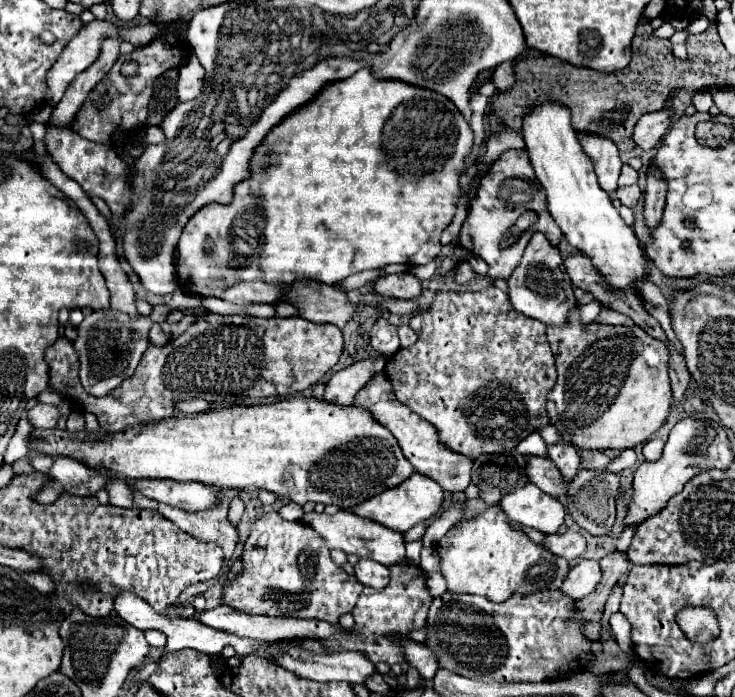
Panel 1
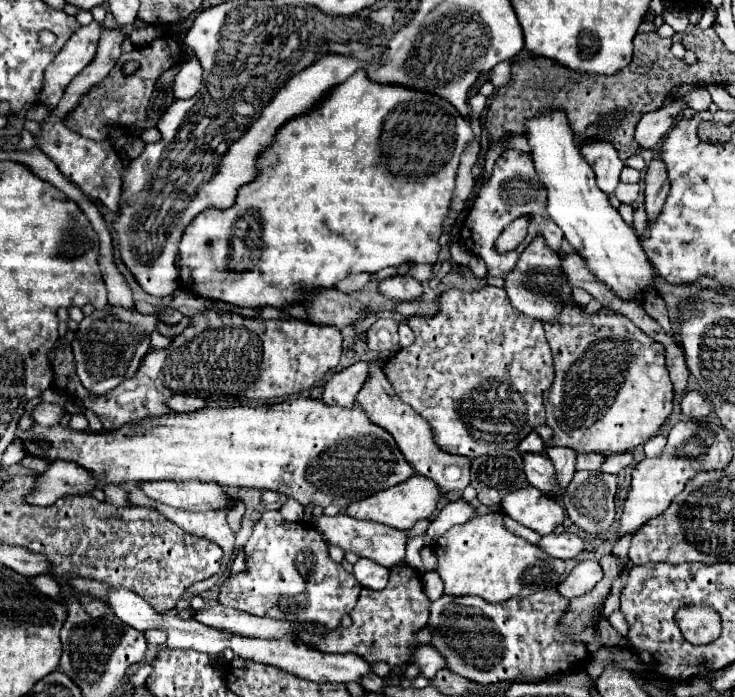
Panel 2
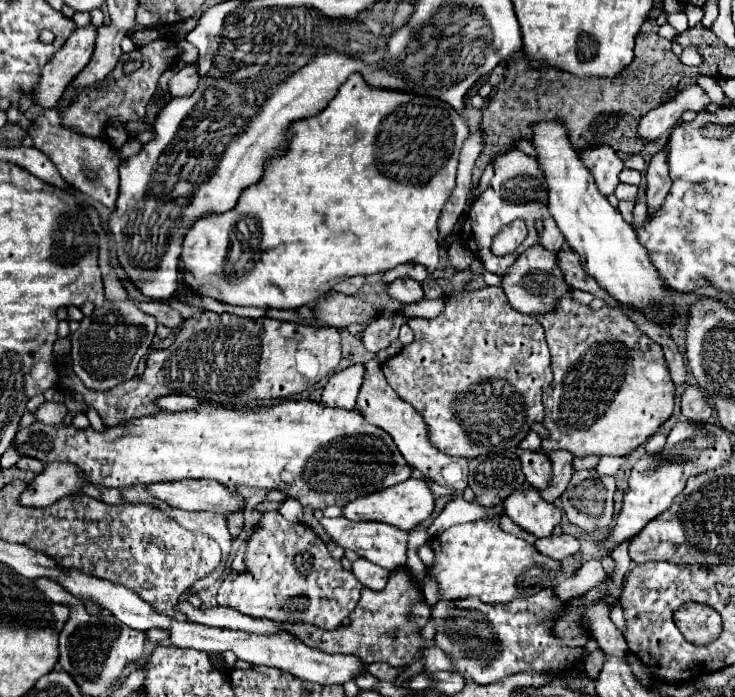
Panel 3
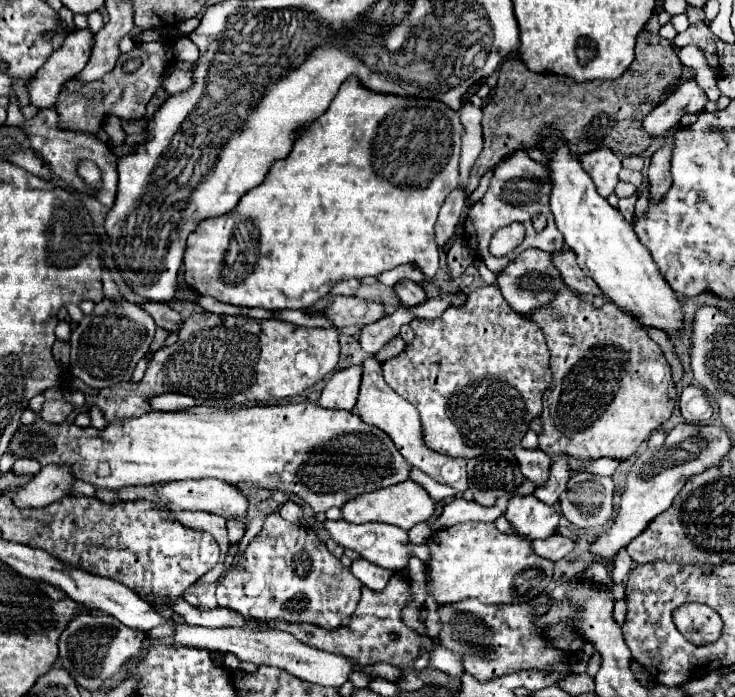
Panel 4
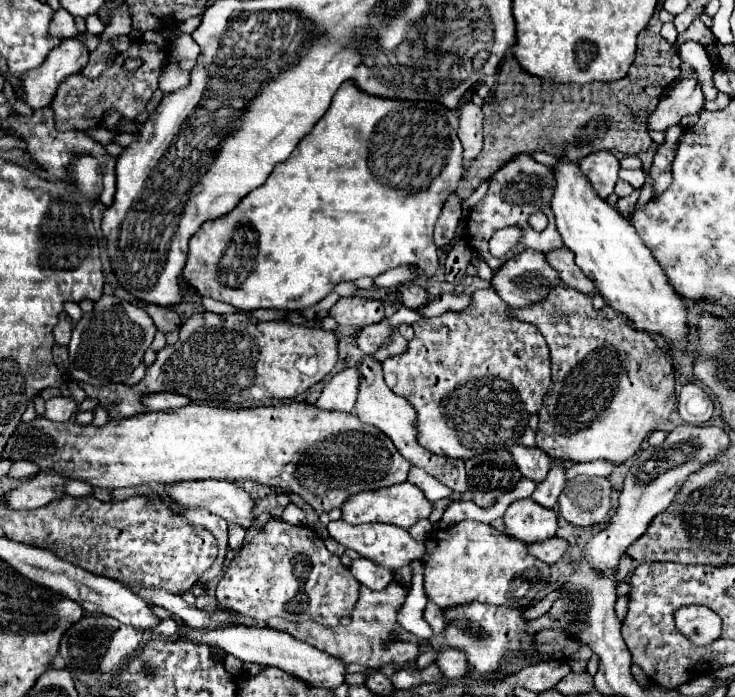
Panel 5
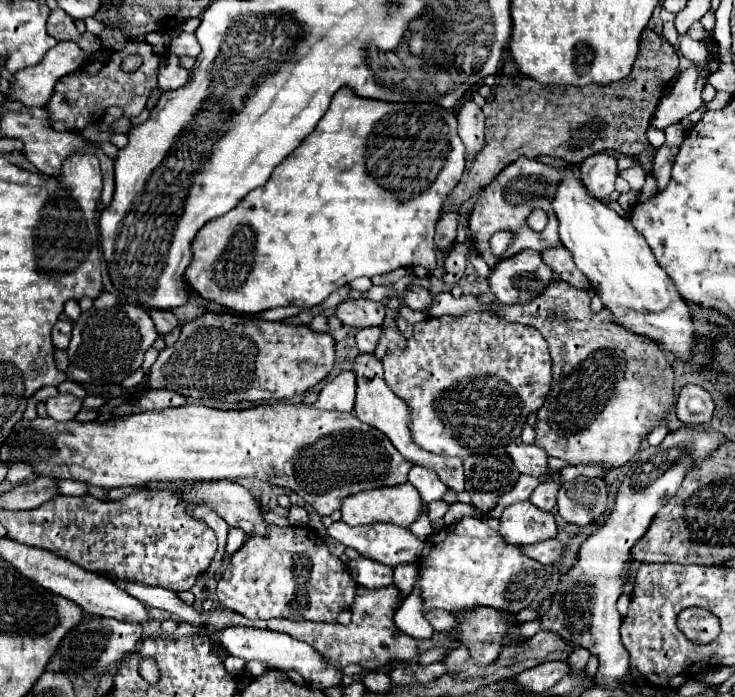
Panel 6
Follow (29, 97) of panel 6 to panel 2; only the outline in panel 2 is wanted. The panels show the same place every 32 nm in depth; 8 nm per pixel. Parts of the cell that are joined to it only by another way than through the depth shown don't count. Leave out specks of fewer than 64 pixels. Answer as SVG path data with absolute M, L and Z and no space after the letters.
M92 22L78 28L78 32L74 32L74 36L64 44L60 54L44 72L44 90L40 96L42 104L56 108L64 94L64 88L80 70L84 70L94 60L102 30L106 30L104 24Z

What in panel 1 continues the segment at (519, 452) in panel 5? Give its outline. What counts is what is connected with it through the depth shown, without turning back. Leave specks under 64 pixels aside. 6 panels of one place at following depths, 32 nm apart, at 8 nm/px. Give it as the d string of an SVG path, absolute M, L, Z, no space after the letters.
M530 456L526 472L528 472L530 482L534 482L542 492L546 492L550 496L556 496L556 498L568 496L570 482L562 480L560 470L556 468L556 464L552 464L552 460Z

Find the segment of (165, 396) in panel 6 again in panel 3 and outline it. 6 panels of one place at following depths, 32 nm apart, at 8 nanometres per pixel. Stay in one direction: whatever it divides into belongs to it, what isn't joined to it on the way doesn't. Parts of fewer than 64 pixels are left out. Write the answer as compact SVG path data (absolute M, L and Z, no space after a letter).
M168 396L168 398L162 398L158 404L160 404L162 408L172 410L172 412L180 412L180 410L198 408L202 402L198 402L198 400L192 398L192 396Z

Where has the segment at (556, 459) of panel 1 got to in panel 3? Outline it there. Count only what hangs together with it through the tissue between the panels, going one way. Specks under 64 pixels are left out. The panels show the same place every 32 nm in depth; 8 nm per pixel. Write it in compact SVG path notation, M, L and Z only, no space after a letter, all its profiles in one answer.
M560 450L560 452L550 452L548 456L550 456L550 460L552 460L552 470L554 470L554 474L552 474L552 484L550 484L550 488L542 490L540 494L542 494L544 500L556 502L556 500L560 498L560 494L566 490L572 474L574 474L574 468L572 468L574 456L572 456L572 452L564 452L564 450Z

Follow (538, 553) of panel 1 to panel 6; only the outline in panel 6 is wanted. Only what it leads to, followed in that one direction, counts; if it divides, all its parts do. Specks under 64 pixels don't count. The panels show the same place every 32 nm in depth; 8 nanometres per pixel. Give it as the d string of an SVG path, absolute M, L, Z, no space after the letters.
M464 518L430 534L420 566L420 588L426 602L424 612L428 612L428 608L456 612L476 604L520 612L532 604L548 576L544 564L524 556L522 548L516 548L516 544L504 544L498 530L492 530L486 522L476 518Z

